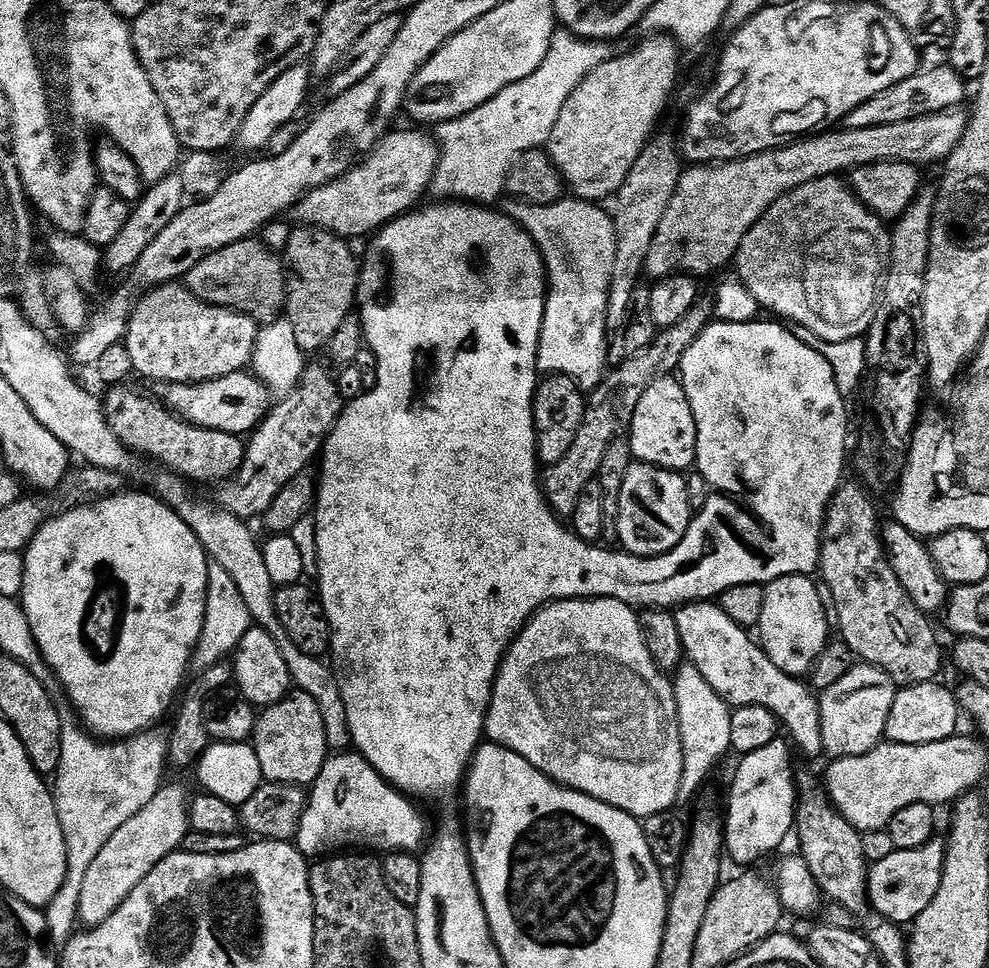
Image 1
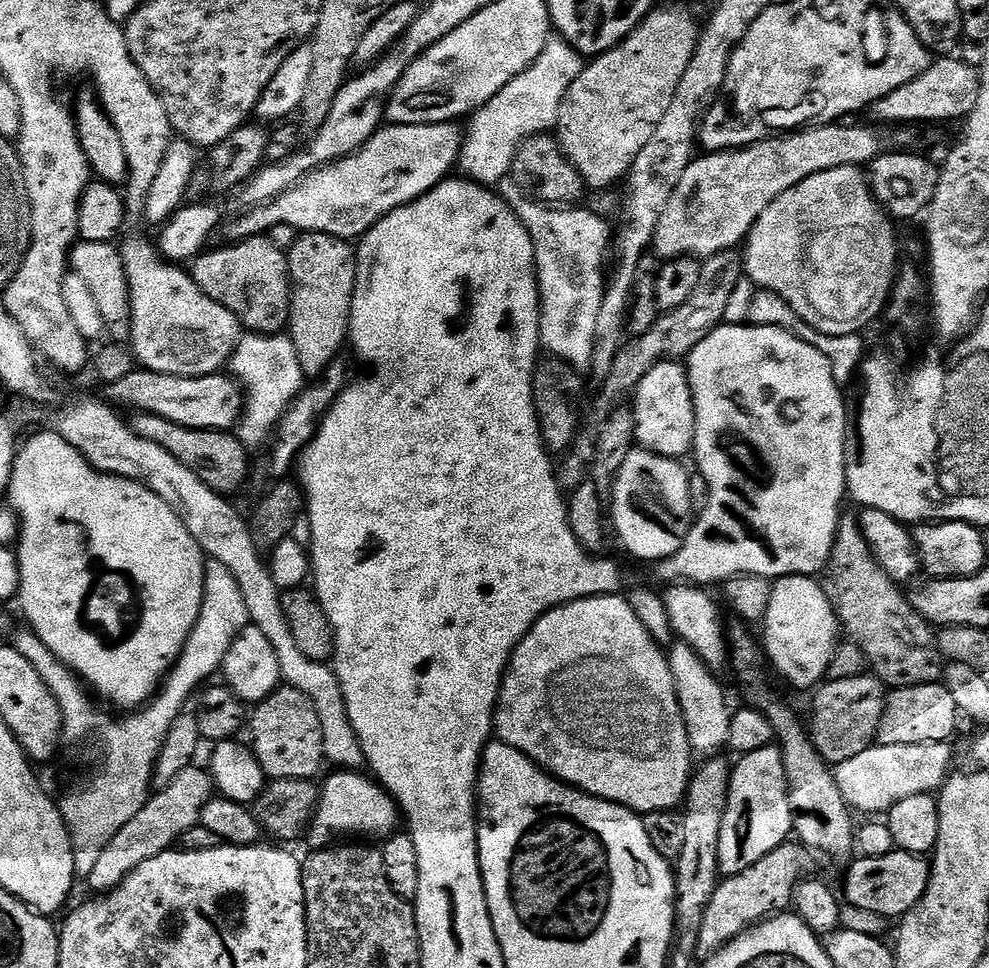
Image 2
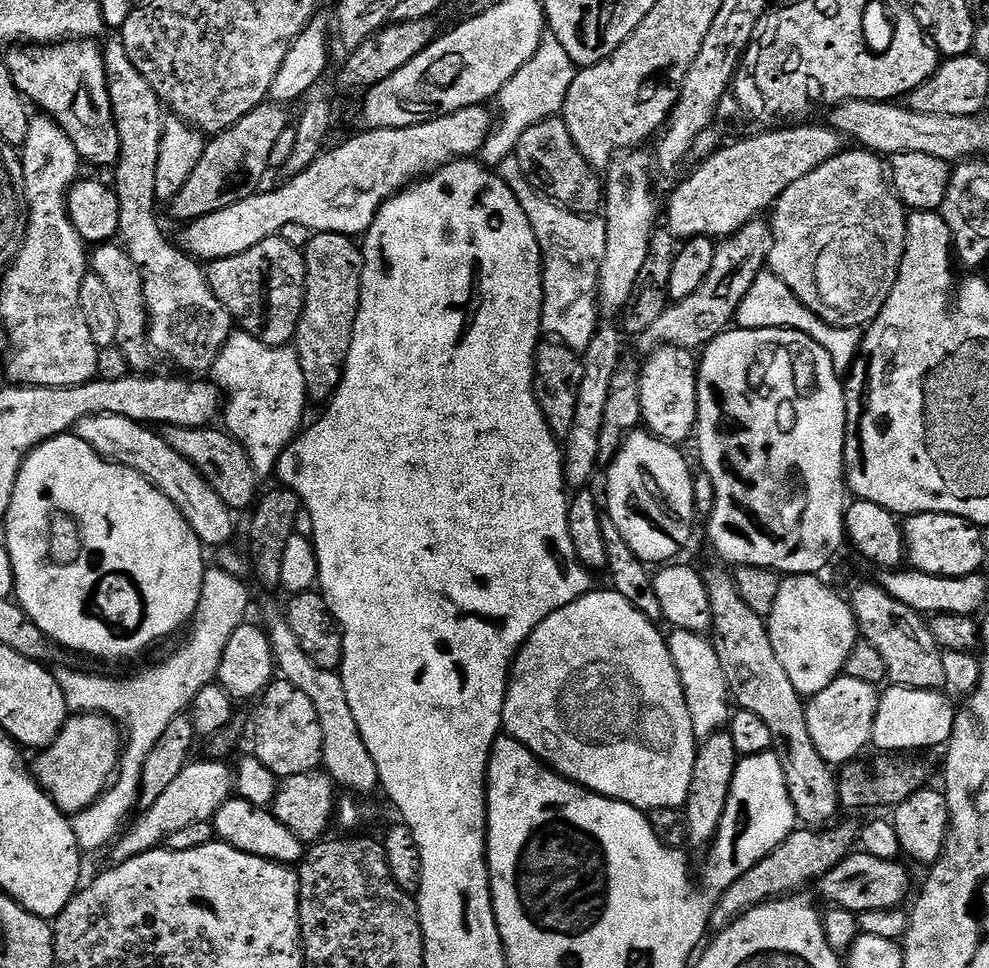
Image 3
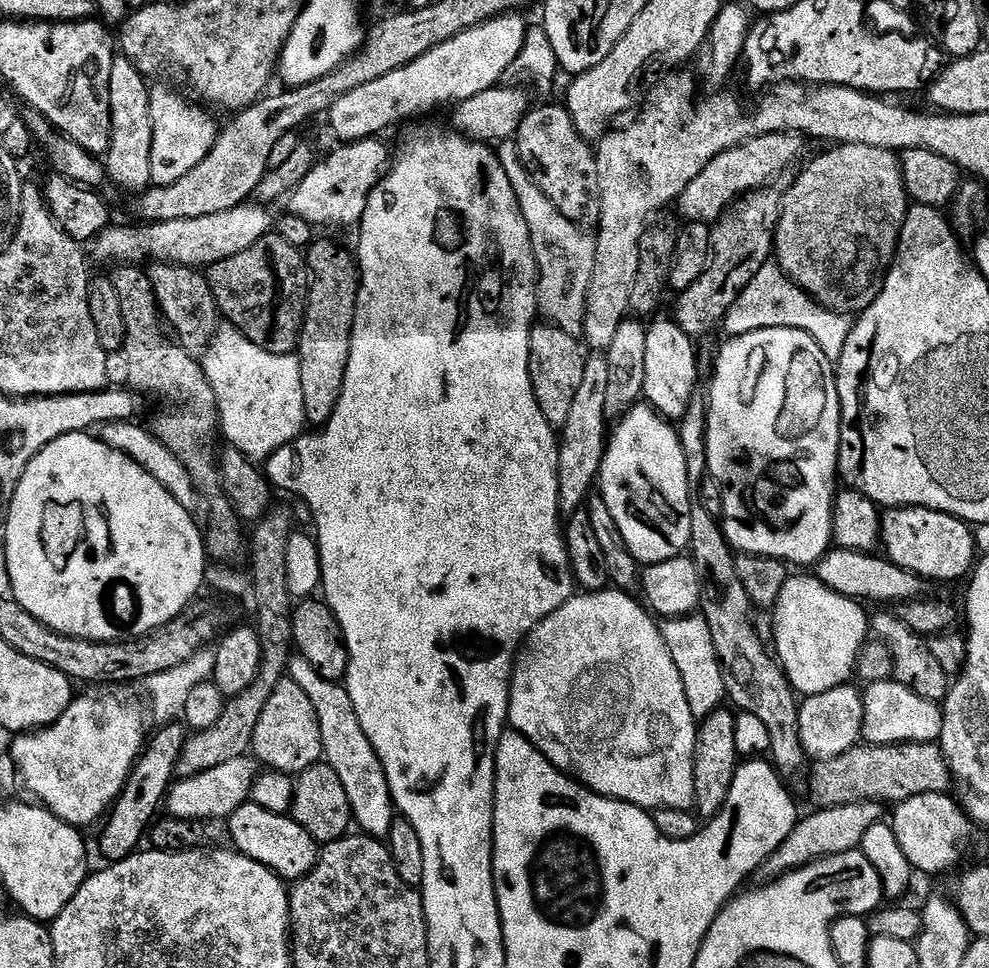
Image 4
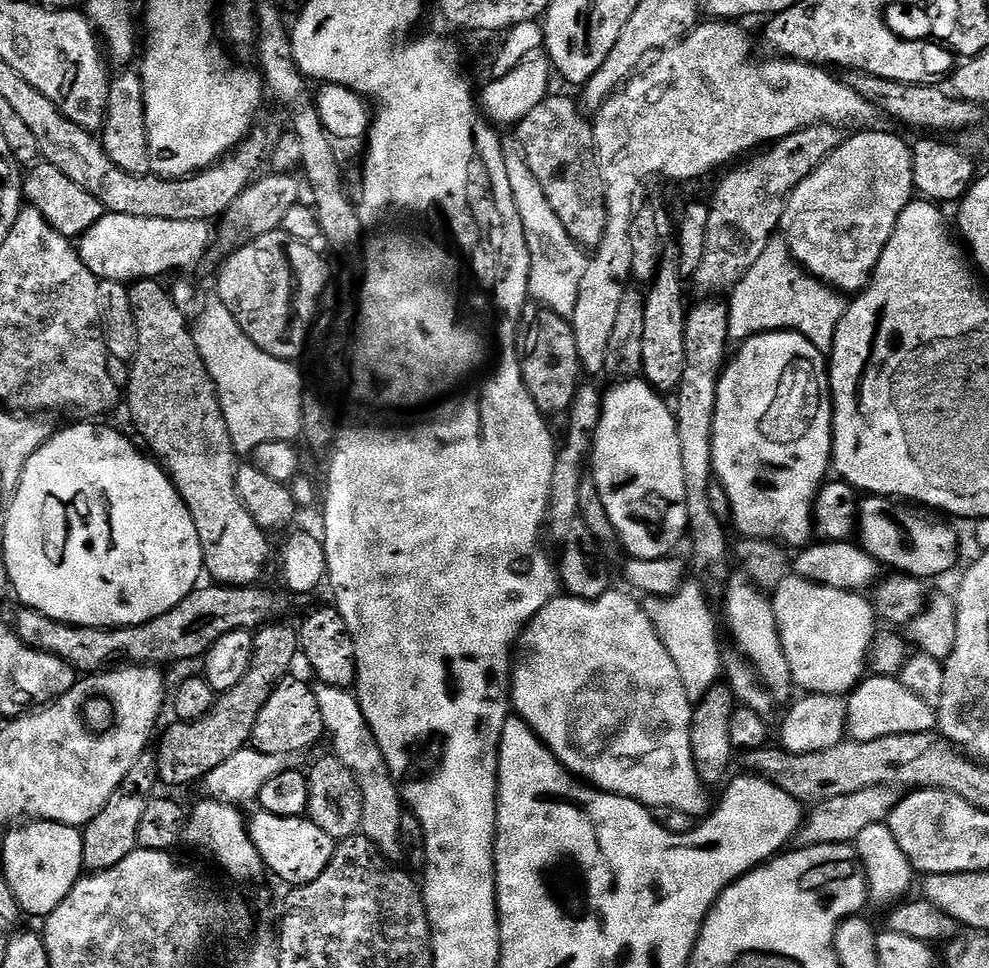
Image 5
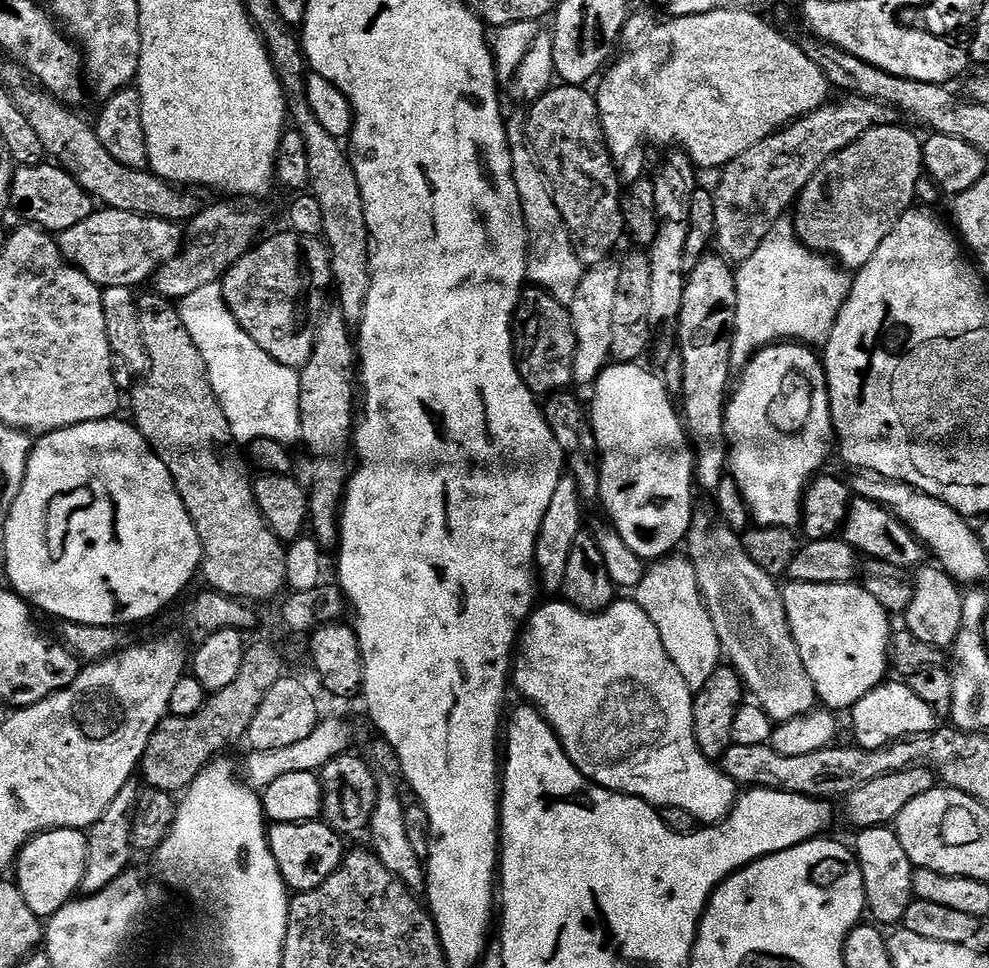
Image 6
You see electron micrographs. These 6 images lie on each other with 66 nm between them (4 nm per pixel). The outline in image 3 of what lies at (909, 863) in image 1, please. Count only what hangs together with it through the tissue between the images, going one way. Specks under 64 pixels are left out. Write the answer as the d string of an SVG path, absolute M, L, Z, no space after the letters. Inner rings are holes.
M863 850L853 851L842 863L820 877L818 887L829 905L844 908L847 912L861 913L883 908L895 909L903 905L908 892L908 872L895 859L872 857Z

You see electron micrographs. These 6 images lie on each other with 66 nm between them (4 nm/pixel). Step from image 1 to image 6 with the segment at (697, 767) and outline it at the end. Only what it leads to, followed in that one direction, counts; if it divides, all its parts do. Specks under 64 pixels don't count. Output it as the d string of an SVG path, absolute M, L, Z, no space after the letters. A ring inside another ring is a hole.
M669 554L649 563L642 582L634 590L634 599L646 618L658 626L658 638L662 638L662 646L666 646L670 662L678 666L678 674L686 678L686 686L690 686L694 694L700 692L702 686L710 682L710 674L721 667L722 653L718 630L714 630L714 622L710 622L710 614L700 597L691 560L684 554Z

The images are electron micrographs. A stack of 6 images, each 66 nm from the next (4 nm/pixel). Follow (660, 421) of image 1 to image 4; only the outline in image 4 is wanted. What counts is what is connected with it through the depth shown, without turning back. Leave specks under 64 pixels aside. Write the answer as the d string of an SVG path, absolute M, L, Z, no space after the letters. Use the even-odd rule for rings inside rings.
M671 315L659 316L651 321L653 324L647 325L646 386L643 399L648 407L665 420L678 422L686 414L690 402L697 397L696 383L700 380L700 364L696 361L693 337L688 336Z

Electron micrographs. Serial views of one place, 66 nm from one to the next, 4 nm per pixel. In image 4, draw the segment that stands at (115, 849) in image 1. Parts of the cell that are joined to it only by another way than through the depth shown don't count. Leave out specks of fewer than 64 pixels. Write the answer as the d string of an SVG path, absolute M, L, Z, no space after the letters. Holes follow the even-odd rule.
M246 755L234 758L234 762L225 762L223 766L214 766L212 770L177 779L169 788L166 797L167 815L205 822L220 819L223 821L231 816L234 810L238 810L238 806L249 803L252 781L257 775L257 761L251 755Z

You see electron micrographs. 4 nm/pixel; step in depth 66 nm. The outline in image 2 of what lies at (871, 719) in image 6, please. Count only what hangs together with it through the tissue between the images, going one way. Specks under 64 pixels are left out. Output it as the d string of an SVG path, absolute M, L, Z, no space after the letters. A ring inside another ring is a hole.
M943 683L898 688L885 699L876 739L879 743L890 746L926 742L943 744L953 739L951 736L956 732L956 716L958 717L958 709L954 697L950 695L950 690L944 688Z

